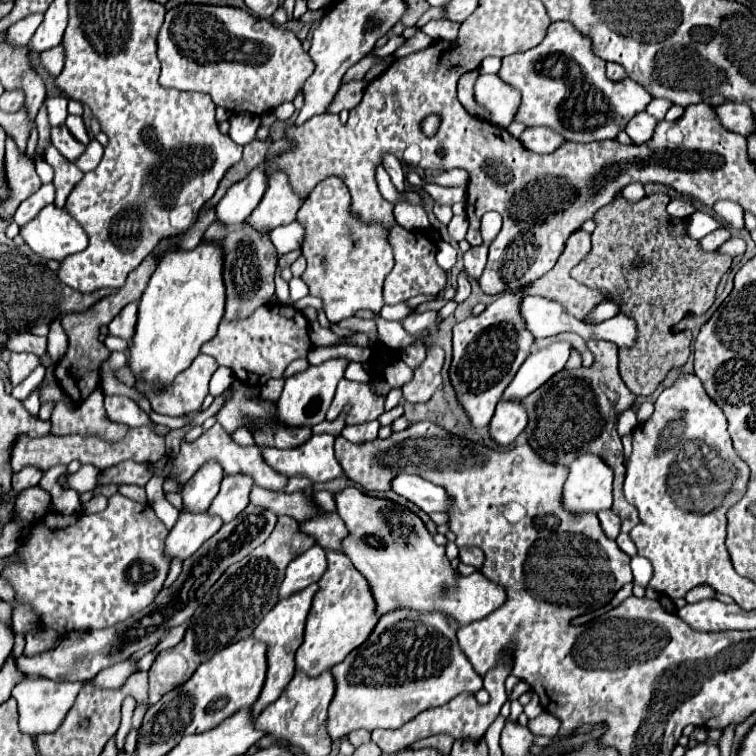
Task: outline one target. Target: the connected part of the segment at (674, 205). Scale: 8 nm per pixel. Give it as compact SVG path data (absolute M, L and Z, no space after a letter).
M681 197L673 199L673 201L667 205L667 213L669 213L671 217L677 217L677 219L685 219L687 215L693 215L695 211L697 211L695 205L693 205L689 199L681 199Z

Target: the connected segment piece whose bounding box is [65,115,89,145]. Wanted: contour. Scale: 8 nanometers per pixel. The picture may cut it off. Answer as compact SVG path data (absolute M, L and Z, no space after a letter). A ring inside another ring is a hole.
M69 115L65 125L67 125L69 133L71 133L75 139L79 139L79 143L83 143L83 145L89 143L89 135L87 135L87 129L85 129L81 117L77 117L77 115Z

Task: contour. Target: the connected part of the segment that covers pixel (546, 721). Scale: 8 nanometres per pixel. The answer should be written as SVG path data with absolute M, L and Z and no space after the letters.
M543 711L539 717L529 719L527 729L529 729L533 735L553 737L553 735L555 735L555 731L559 729L559 719L557 719L557 717L553 717L553 715L549 715L547 711Z

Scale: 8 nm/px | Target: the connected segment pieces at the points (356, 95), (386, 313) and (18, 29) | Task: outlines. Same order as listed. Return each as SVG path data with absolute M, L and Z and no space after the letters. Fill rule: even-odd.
M359 79L359 81L349 81L339 89L339 95L335 97L335 103L329 107L331 113L341 113L343 109L351 111L353 107L357 107L363 99L363 91L367 87L367 81Z
M397 303L397 305L385 305L381 309L381 317L383 319L393 319L393 321L399 321L403 317L407 317L411 313L411 307L407 303Z
M33 13L33 15L21 19L19 23L11 25L9 27L9 43L17 45L17 47L19 45L27 45L31 41L35 29L41 25L41 21L43 21L43 15L41 13Z

